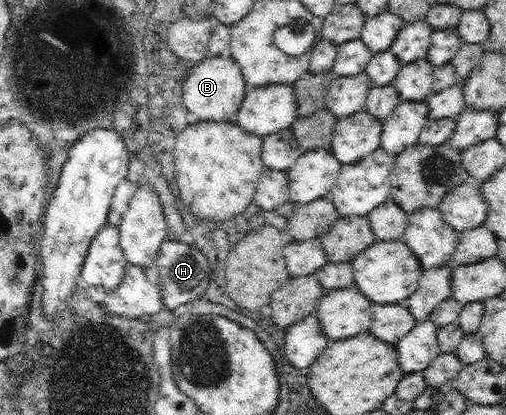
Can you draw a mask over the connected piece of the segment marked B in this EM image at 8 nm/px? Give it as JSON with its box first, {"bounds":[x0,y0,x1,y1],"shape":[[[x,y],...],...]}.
{"bounds":[183,50,244,124],"shape":[[[230,50],[220,56],[207,58],[197,67],[190,67],[183,82],[183,105],[187,113],[199,117],[201,123],[229,122],[235,124],[238,108],[244,99],[244,87],[241,70],[234,63]]]}

